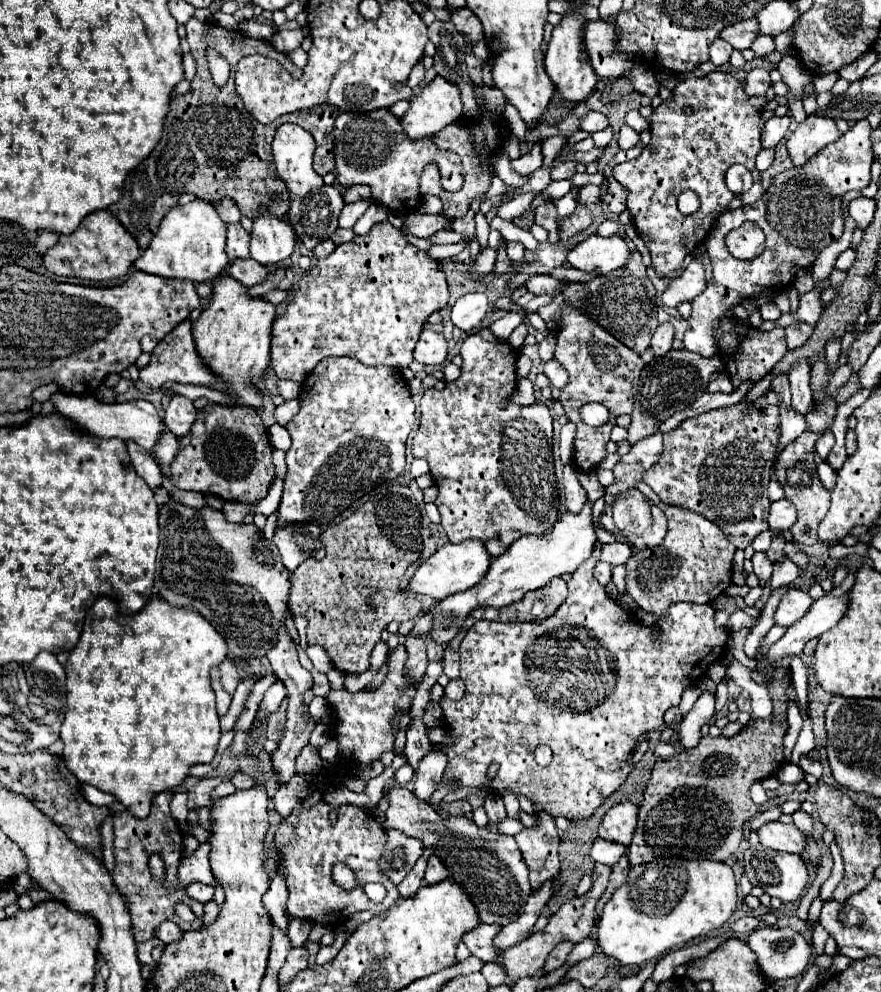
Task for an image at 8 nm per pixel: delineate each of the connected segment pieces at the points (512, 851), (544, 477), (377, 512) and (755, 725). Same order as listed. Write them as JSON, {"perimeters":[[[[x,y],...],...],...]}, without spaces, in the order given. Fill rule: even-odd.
{"perimeters":[[[[392,786],[386,790],[390,796],[387,830],[400,830],[406,836],[418,838],[424,848],[434,850],[434,854],[442,860],[448,870],[448,878],[454,880],[472,900],[478,910],[480,922],[486,924],[508,924],[522,914],[522,908],[530,896],[528,868],[522,862],[522,854],[518,852],[518,844],[514,836],[504,836],[500,832],[492,832],[490,826],[498,826],[500,820],[506,818],[506,808],[500,796],[492,802],[492,814],[488,826],[476,826],[468,816],[442,816],[428,802],[416,800],[416,796],[404,786]]],[[[488,328],[470,334],[460,346],[460,356],[460,378],[448,382],[442,392],[428,388],[422,396],[422,420],[418,434],[412,440],[412,454],[416,458],[426,458],[430,464],[430,474],[440,490],[436,506],[450,542],[478,538],[484,542],[488,554],[496,558],[506,552],[516,538],[524,534],[548,532],[550,524],[554,524],[560,516],[552,464],[552,416],[548,406],[542,402],[532,406],[506,402],[506,396],[516,386],[516,350],[510,348],[508,342],[492,336]]],[[[394,484],[394,494],[380,502],[368,500],[356,512],[352,512],[340,524],[328,526],[322,534],[322,542],[326,544],[326,556],[318,562],[312,558],[304,560],[292,574],[290,588],[290,610],[294,616],[306,616],[308,628],[306,638],[308,644],[320,644],[328,650],[334,666],[346,674],[366,672],[370,662],[370,652],[376,642],[380,642],[380,632],[388,626],[388,622],[406,622],[418,614],[422,614],[424,606],[418,600],[412,600],[400,590],[400,580],[406,568],[420,558],[422,538],[420,538],[420,508],[408,486]],[[372,596],[372,606],[366,604],[366,598]]],[[[750,720],[732,738],[704,736],[696,748],[656,762],[644,800],[638,806],[638,826],[628,846],[630,866],[660,856],[726,862],[742,842],[742,826],[760,810],[750,800],[748,788],[752,782],[772,776],[780,768],[782,736],[786,730],[788,724],[774,720]],[[668,832],[672,834],[672,844],[666,840],[670,836]]]]}

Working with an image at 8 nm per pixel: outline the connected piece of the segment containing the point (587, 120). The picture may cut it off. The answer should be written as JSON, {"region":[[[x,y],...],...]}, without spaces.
{"region":[[[588,112],[584,118],[582,118],[582,122],[580,122],[580,128],[582,130],[586,130],[586,132],[598,132],[598,130],[604,130],[604,128],[608,128],[610,126],[610,120],[608,120],[608,116],[606,114],[602,114],[602,112]]]}

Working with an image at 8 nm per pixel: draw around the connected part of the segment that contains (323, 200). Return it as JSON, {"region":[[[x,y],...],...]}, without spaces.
{"region":[[[282,124],[276,130],[276,136],[272,140],[272,154],[274,154],[278,176],[284,180],[288,194],[290,194],[288,220],[294,224],[298,238],[310,250],[314,250],[314,246],[320,240],[326,240],[334,234],[340,210],[344,206],[344,200],[342,200],[342,194],[338,192],[338,188],[324,184],[322,176],[314,170],[314,166],[312,166],[314,146],[316,146],[316,142],[314,142],[312,134],[296,124]]]}

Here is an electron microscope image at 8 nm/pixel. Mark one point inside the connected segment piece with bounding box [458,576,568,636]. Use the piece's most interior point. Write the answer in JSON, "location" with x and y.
{"location":[542,603]}

